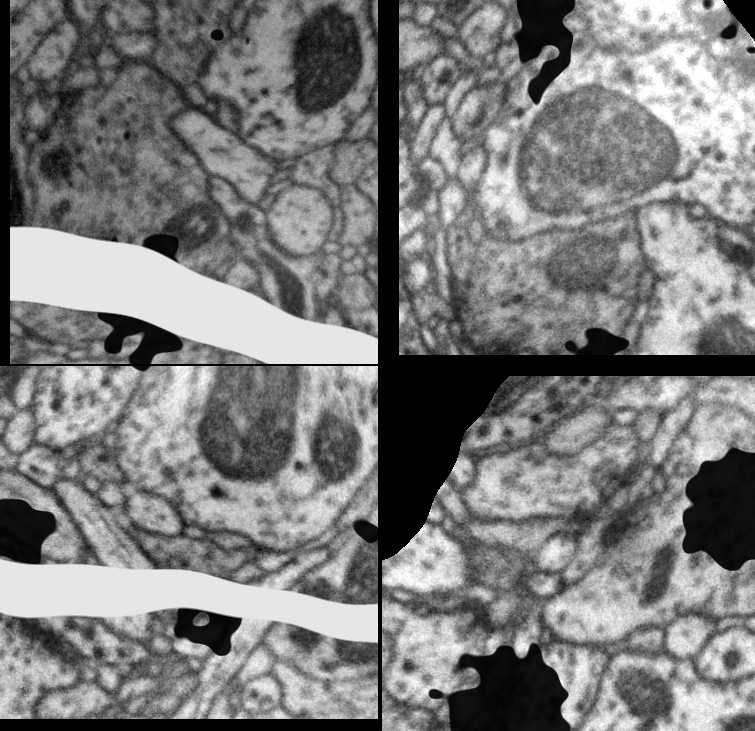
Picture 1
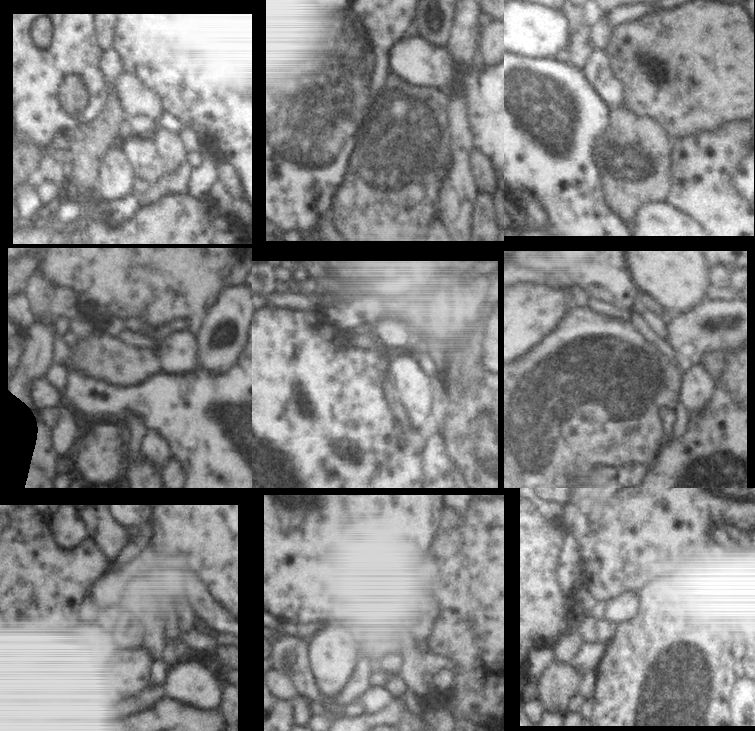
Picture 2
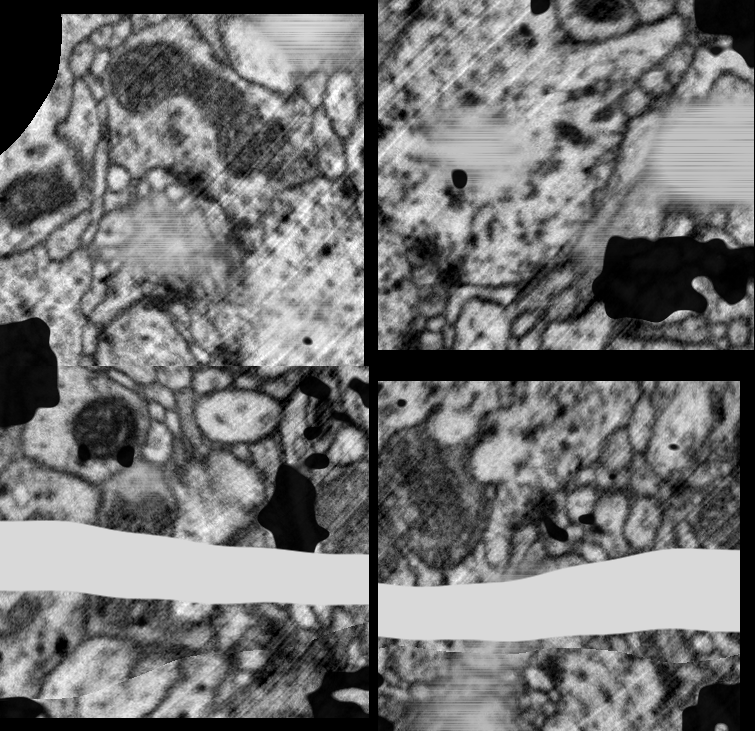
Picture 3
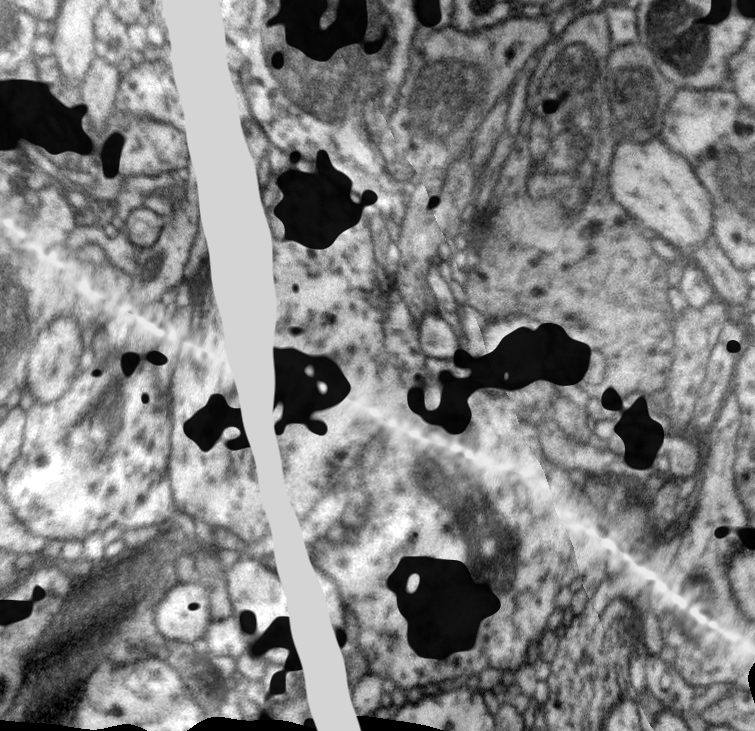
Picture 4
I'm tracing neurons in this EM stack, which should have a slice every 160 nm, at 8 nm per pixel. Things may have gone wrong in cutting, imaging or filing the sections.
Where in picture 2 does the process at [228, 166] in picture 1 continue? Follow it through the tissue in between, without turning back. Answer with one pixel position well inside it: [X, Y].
[510, 324]

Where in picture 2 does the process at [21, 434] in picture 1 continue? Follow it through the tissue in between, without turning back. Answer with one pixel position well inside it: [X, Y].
[191, 683]

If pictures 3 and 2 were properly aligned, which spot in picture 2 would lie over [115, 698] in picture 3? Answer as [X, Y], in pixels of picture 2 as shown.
[659, 267]

